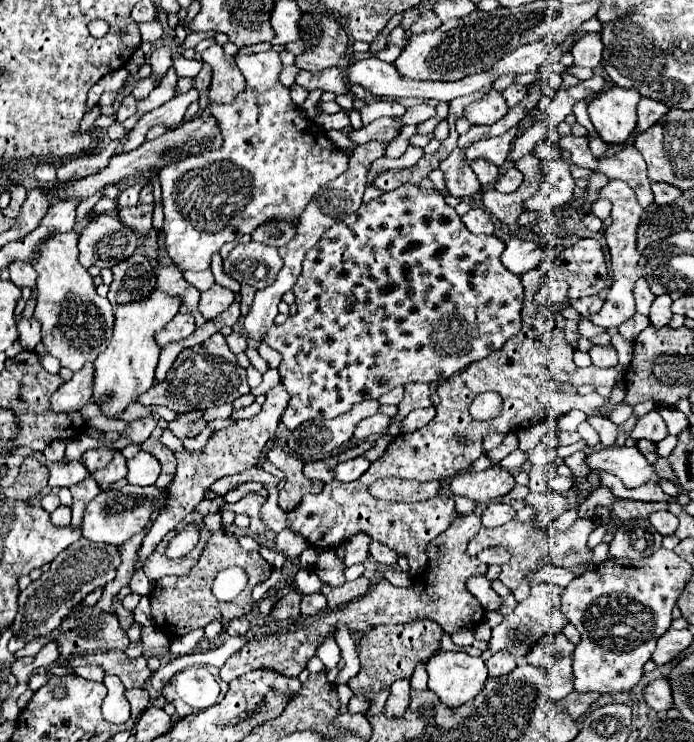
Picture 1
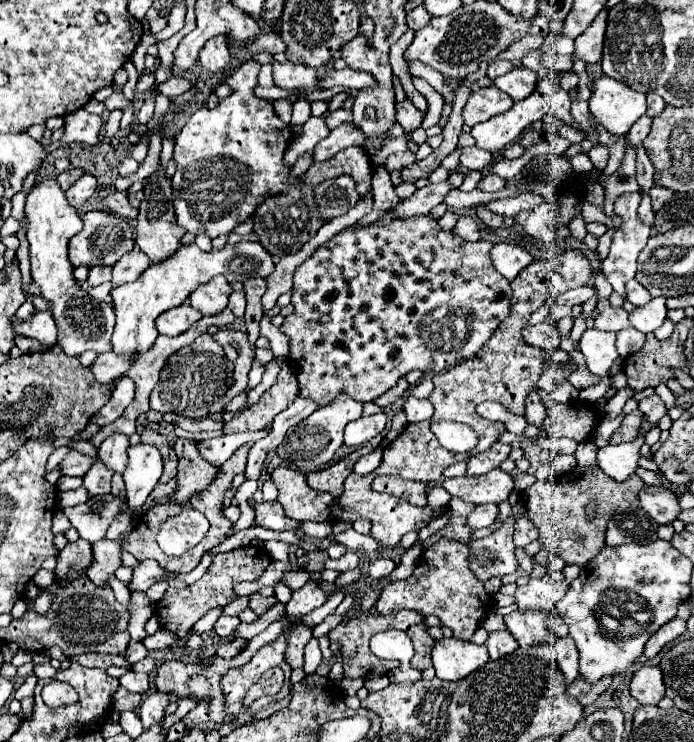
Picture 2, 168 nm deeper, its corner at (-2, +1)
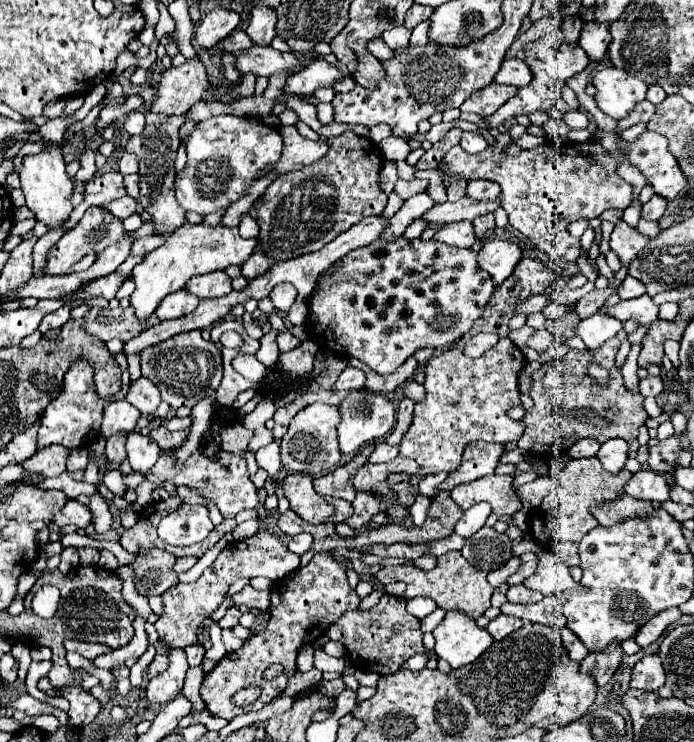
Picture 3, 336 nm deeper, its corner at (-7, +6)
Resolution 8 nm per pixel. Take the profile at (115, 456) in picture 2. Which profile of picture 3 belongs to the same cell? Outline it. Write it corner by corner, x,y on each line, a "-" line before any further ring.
111,400
109,406
105,406
101,434
105,438
111,438
113,434
129,434
133,432
137,420
139,410
135,406
131,406
127,400

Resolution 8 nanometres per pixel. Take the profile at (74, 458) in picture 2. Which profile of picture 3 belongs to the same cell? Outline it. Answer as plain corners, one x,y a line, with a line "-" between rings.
53,444
53,446
47,446
47,448
35,452
23,464
23,468
31,474
41,474
43,478
49,478
49,476
57,476
57,474
65,472
67,458
69,458
69,448

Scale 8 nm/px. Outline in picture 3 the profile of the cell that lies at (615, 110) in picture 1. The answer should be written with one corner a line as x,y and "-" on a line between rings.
613,66
601,68
593,76
593,86
597,88
597,94
595,94
597,106
613,120
627,118
633,106
637,106
637,102
643,102
647,96
645,82

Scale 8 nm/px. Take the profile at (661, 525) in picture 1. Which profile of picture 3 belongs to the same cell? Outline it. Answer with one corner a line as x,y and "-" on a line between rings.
641,470
633,474
633,478
627,482
625,494
663,504
665,500
671,500
671,484
663,474
657,474
653,470

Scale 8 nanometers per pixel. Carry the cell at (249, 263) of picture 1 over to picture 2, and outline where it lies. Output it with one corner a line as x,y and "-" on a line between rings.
242,241
236,245
224,245
222,249
212,249
212,251
202,251
198,249
196,243
190,245
180,245
180,249
170,255
168,259
160,263
150,263
148,269
134,281
134,283
122,283
112,289
112,299
116,307
116,325
112,333
112,345
114,351
136,351
144,353
148,351
156,337
158,331
154,327
156,317
162,311
168,311
172,307
178,307
188,299
188,295
200,285
206,283
210,277
224,275
228,283
234,281
246,281
252,277
268,277
274,271
274,261
268,251
260,243
252,241

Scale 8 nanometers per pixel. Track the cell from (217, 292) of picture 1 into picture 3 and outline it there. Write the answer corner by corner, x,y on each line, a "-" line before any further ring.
213,272
213,274
201,274
197,278
191,278
187,282
187,292
195,294
197,298
205,300
205,298
223,298
225,294
229,294
231,288
231,278
225,272

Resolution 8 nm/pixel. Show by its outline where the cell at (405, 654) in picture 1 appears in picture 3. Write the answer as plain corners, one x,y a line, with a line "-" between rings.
383,594
377,606
369,610
351,610
345,612
333,626
329,626
327,636
331,640
339,640
349,654
349,660
353,666
363,668
363,670
373,670
377,674
393,674
401,668
401,664
415,656
415,654
427,654
433,656
433,650
427,650
423,644
423,632
421,632
421,622
407,614
405,610
405,600
397,596

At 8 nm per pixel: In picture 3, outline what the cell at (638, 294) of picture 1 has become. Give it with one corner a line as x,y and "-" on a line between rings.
627,276
623,280
623,288
619,290
619,298
621,300
631,300
631,298
637,298
637,296
643,296
647,290
645,290
645,284
641,284
637,278
633,276

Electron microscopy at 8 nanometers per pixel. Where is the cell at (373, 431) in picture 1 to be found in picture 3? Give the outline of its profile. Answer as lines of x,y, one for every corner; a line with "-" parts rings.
369,390
367,392
353,392
345,398
345,402
339,408
343,414
343,420
337,430
339,430
339,448
343,454
359,452
365,444
385,436
395,424
395,408
393,408
391,400
383,394
373,394

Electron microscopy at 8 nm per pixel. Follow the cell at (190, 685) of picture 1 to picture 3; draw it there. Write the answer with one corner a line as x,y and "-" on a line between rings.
157,654
151,662
151,666
147,668
147,672
149,672
151,678
155,678
157,674
161,674
161,670
167,670
167,668
169,668
169,656
167,654

